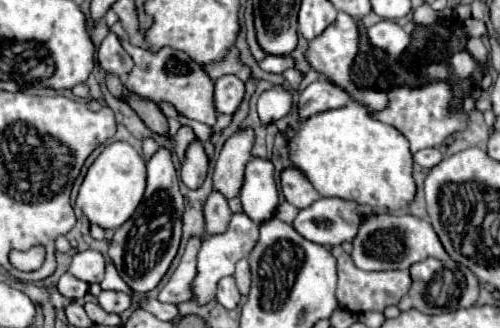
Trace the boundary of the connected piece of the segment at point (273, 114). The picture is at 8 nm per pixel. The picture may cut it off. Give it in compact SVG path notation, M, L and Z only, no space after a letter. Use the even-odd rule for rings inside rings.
M272 86L270 90L262 92L258 98L258 116L262 126L284 118L292 110L292 92L284 86Z

